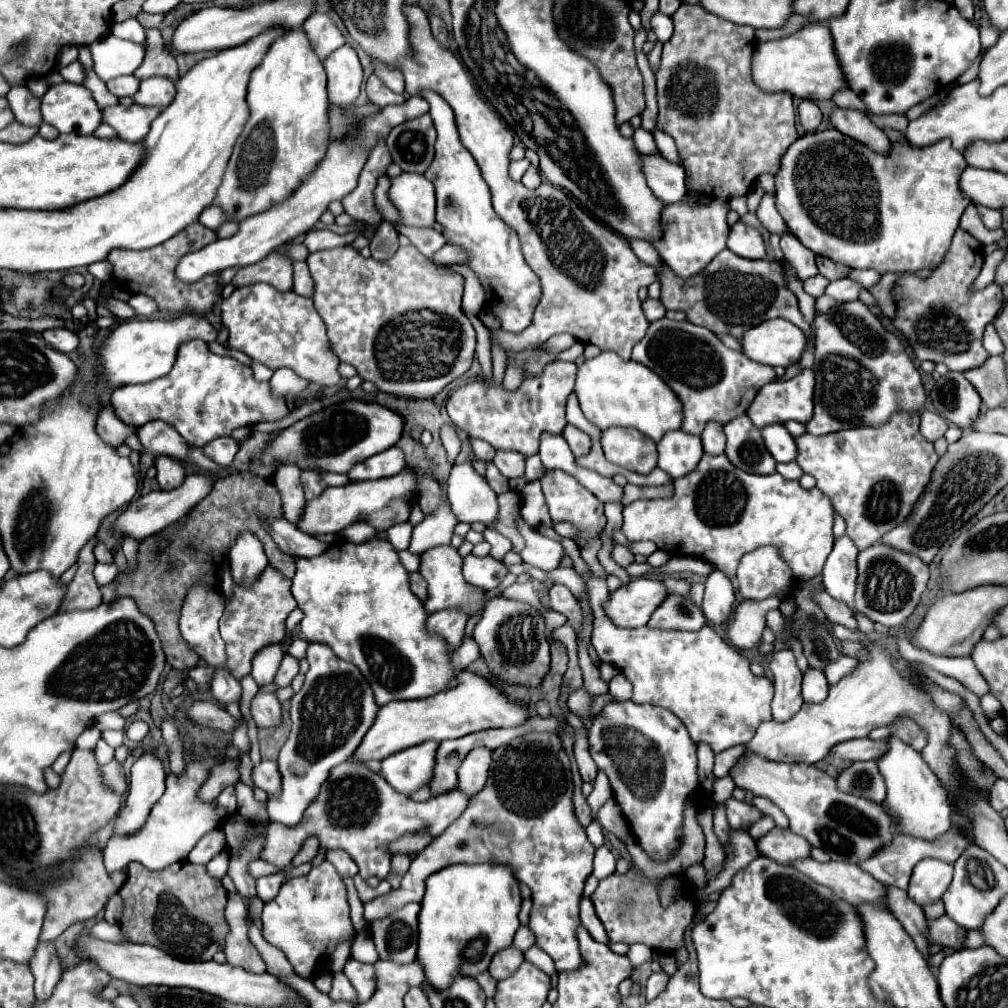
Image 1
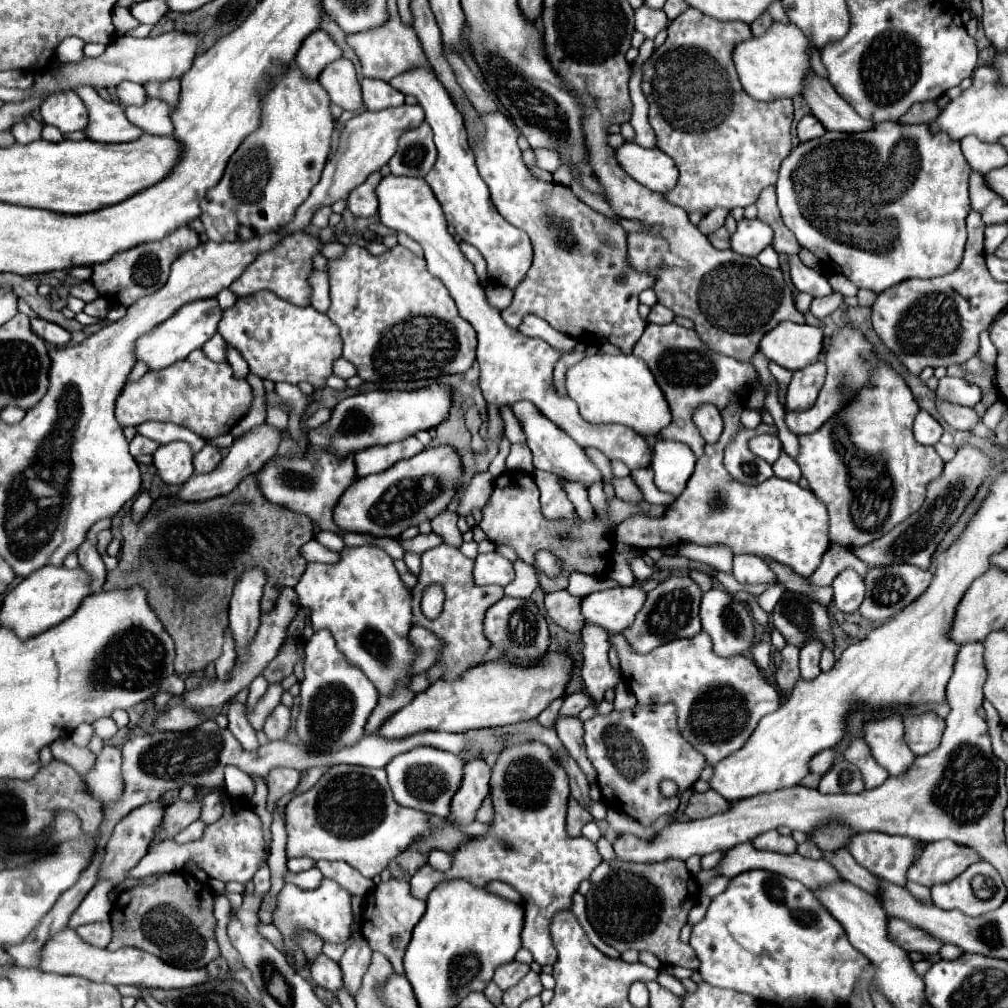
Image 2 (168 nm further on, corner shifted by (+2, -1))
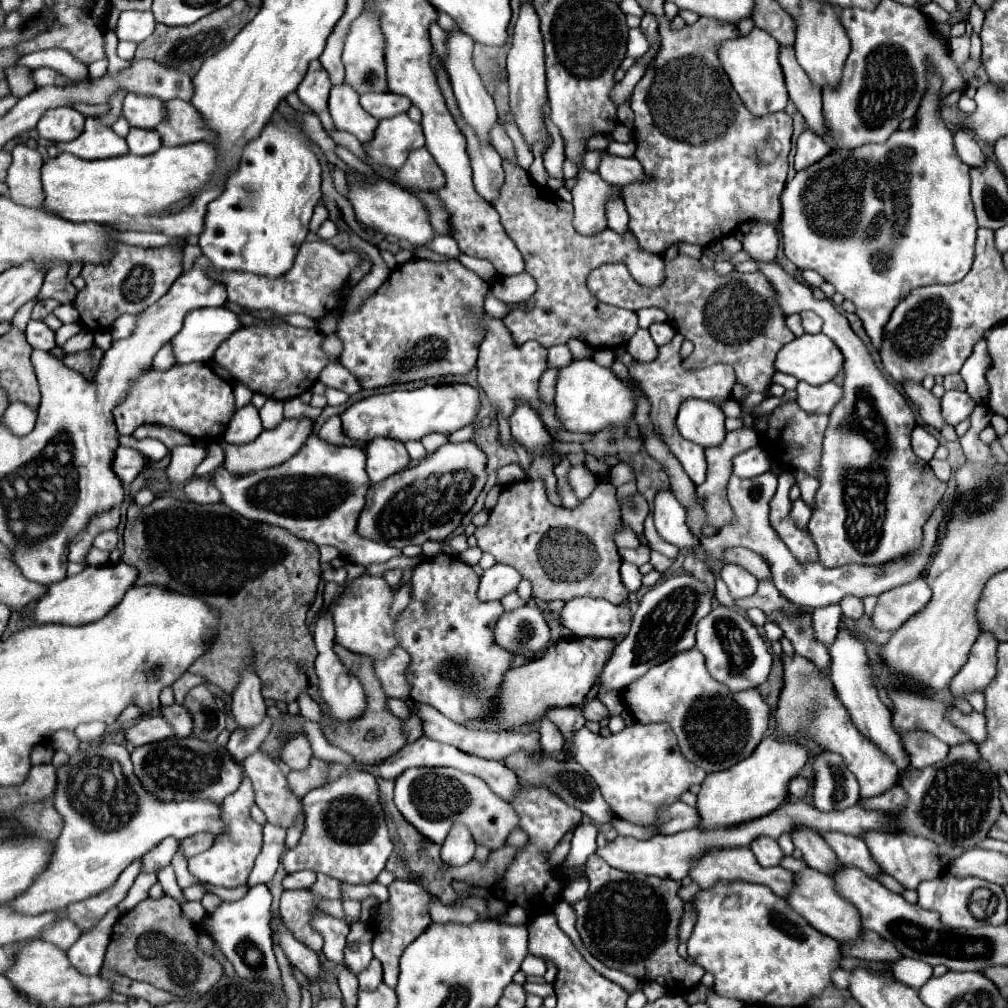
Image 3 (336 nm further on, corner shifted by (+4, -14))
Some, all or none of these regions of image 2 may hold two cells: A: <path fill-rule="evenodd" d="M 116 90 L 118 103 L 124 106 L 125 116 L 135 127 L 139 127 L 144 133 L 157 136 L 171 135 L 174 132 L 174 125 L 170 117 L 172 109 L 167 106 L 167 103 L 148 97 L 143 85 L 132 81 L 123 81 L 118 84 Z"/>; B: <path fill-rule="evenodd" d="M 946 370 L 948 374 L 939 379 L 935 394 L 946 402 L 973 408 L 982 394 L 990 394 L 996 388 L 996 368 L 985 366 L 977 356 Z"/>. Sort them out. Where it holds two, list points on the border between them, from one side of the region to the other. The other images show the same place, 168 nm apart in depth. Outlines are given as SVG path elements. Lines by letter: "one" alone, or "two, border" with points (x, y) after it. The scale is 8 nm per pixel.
A: two, border (148, 97), (140, 105), (130, 104), (124, 108)
B: two, border (948, 374), (965, 378), (975, 384), (982, 393)

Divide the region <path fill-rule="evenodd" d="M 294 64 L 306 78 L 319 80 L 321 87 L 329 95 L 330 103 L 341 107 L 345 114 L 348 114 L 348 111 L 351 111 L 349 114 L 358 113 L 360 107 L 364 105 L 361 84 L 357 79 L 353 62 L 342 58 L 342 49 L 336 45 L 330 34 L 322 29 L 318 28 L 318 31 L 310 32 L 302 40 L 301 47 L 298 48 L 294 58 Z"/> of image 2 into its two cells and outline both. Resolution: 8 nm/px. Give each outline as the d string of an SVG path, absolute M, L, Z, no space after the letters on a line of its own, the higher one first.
M318 28L302 40L294 64L306 78L318 80L322 71L337 59L342 59L342 49L330 34Z
M337 59L322 71L318 80L327 91L330 103L338 105L345 114L358 113L364 105L361 84L352 61Z

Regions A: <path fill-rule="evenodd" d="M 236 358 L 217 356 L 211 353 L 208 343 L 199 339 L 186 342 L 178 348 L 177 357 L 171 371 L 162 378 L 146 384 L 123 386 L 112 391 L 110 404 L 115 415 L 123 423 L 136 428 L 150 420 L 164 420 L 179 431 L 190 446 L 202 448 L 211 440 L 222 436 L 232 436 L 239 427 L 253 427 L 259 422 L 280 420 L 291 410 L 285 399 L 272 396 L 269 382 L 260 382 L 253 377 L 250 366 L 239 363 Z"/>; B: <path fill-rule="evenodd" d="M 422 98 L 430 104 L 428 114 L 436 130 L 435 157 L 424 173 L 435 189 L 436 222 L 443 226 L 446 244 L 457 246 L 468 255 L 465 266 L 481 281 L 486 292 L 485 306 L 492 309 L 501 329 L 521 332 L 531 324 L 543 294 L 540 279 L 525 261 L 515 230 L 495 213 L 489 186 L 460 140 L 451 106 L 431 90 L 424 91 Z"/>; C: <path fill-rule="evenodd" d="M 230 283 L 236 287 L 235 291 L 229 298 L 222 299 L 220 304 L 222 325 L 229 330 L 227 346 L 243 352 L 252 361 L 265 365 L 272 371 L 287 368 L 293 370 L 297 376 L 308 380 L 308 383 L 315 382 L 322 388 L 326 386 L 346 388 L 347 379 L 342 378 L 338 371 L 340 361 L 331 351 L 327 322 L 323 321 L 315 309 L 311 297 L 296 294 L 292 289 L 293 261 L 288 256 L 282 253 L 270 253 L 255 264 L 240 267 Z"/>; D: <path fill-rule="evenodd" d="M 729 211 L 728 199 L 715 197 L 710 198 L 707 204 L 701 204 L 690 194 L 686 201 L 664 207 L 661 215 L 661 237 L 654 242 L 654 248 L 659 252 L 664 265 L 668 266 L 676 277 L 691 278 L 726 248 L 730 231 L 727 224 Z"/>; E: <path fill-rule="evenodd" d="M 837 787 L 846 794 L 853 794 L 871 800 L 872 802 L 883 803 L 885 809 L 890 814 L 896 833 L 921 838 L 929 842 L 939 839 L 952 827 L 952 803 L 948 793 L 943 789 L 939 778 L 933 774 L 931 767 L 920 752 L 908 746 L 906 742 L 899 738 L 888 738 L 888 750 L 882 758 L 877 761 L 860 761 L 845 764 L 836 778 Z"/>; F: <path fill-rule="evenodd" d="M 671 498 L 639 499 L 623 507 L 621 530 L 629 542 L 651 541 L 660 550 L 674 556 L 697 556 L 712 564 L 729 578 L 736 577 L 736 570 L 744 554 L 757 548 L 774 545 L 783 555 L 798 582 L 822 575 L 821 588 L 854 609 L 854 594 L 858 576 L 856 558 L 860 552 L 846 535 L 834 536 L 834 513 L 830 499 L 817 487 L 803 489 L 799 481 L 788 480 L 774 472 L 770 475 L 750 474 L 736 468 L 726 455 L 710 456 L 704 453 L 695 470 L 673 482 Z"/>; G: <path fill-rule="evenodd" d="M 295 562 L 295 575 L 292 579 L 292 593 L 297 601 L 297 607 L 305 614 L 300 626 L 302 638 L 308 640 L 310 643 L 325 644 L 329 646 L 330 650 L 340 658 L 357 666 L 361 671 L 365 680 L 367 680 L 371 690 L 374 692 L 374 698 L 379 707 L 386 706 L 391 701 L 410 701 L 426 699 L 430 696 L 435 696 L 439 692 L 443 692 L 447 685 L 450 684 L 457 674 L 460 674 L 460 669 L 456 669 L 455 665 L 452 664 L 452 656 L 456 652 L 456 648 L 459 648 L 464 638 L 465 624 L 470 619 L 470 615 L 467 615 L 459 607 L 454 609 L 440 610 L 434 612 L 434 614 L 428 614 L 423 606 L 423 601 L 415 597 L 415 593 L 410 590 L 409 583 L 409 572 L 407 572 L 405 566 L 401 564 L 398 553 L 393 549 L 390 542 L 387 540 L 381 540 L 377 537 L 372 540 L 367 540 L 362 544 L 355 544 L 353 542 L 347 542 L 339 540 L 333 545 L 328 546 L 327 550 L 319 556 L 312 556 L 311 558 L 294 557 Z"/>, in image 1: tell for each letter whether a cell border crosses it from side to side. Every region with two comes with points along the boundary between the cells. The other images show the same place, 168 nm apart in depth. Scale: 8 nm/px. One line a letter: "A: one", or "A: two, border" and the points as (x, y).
A: one
B: one
C: two, border (236, 288), (251, 283), (264, 282), (282, 291), (291, 289)
D: one
E: two, border (876, 761), (876, 766), (882, 775), (885, 785), (885, 796), (881, 802)
F: two, border (835, 537), (831, 551), (824, 561), (822, 574)
G: two, border (430, 615), (426, 619), (425, 626), (430, 631), (438, 633), (455, 649)

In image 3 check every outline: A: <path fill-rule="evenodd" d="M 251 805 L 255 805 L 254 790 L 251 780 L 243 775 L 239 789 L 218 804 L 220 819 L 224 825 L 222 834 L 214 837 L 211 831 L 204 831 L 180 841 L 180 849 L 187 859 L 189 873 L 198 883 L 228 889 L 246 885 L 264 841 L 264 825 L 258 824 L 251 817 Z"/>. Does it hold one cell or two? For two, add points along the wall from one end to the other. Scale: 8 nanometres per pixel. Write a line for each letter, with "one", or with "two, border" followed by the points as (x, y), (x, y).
A: two, border (215, 837), (209, 847), (191, 855), (187, 859)

